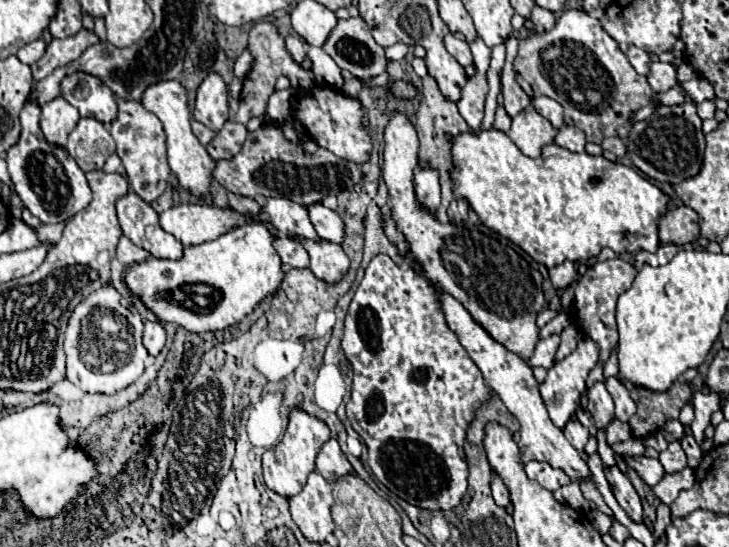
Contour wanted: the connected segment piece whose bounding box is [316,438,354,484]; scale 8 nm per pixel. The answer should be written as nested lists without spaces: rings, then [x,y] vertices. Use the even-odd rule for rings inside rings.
[[[332,438],[324,448],[320,450],[320,456],[316,458],[316,470],[326,478],[326,482],[334,482],[346,474],[354,474],[354,468],[346,460],[344,452],[340,450],[338,442]]]

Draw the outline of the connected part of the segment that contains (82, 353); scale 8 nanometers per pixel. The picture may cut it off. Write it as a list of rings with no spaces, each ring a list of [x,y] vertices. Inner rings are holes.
[[[106,284],[86,296],[72,312],[64,338],[66,378],[86,392],[114,394],[132,384],[144,372],[148,358],[142,346],[144,322],[130,298],[122,296],[112,284]]]

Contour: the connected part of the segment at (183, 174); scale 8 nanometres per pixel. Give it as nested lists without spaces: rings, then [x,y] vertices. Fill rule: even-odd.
[[[162,80],[150,84],[142,94],[142,106],[152,114],[156,114],[158,120],[162,122],[162,128],[166,132],[168,164],[172,168],[172,174],[178,178],[180,186],[196,198],[206,198],[210,194],[210,182],[212,182],[212,172],[216,168],[216,162],[210,160],[206,148],[200,146],[198,138],[190,130],[190,110],[188,110],[184,86],[176,80]]]

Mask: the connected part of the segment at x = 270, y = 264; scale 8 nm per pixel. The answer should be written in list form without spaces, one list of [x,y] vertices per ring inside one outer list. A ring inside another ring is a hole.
[[[262,222],[242,224],[242,226],[222,234],[216,240],[186,248],[182,260],[152,258],[148,262],[134,264],[126,276],[126,284],[132,292],[136,292],[146,302],[146,306],[162,322],[182,326],[196,334],[202,334],[208,330],[226,330],[228,326],[232,326],[232,324],[244,320],[248,314],[252,314],[264,298],[274,296],[278,292],[282,278],[284,278],[284,270],[282,270],[282,260],[274,248],[274,240],[276,240],[276,236],[266,228],[266,224],[262,224]]]

